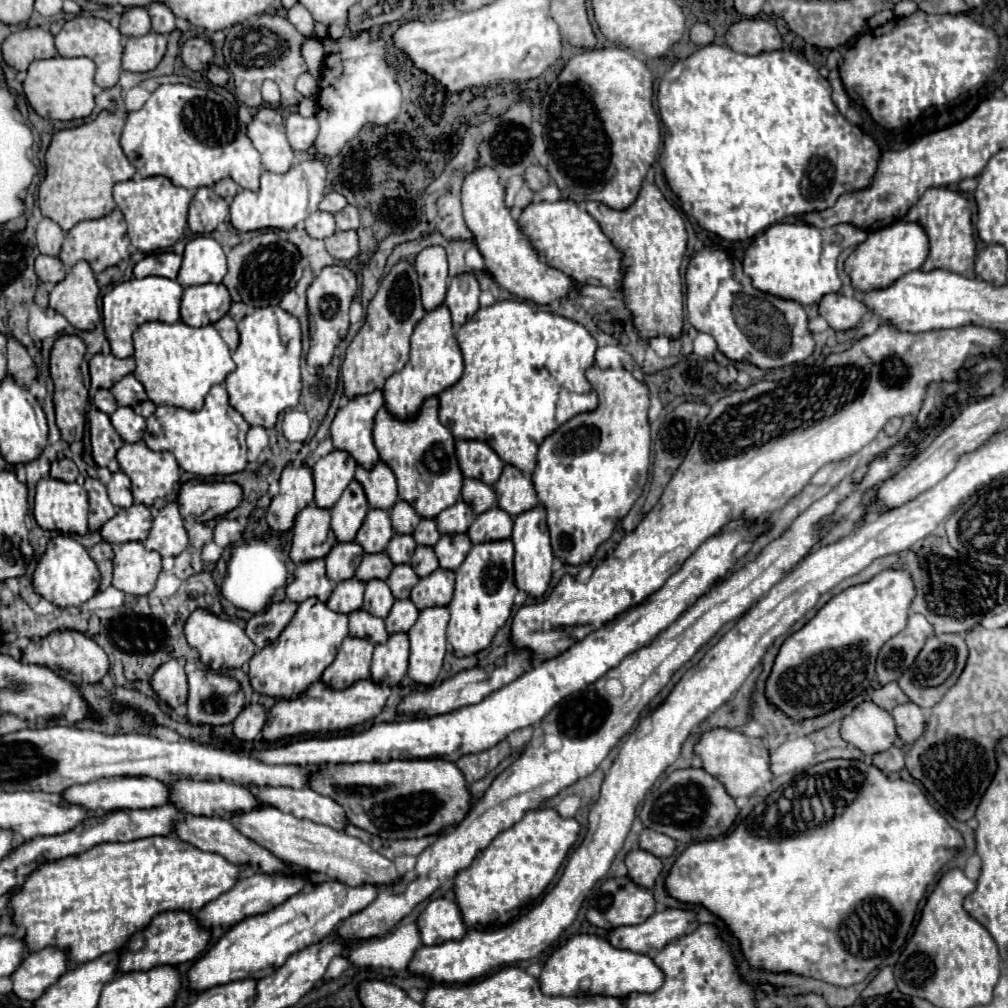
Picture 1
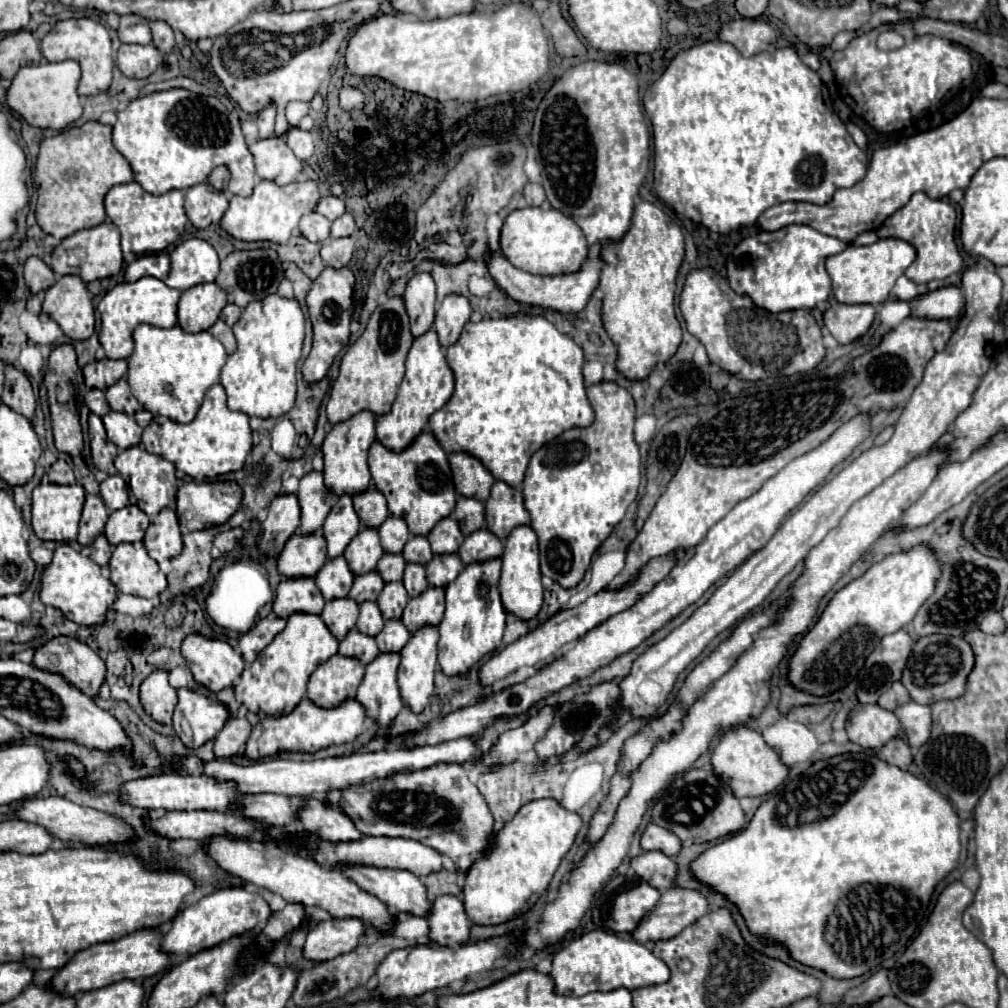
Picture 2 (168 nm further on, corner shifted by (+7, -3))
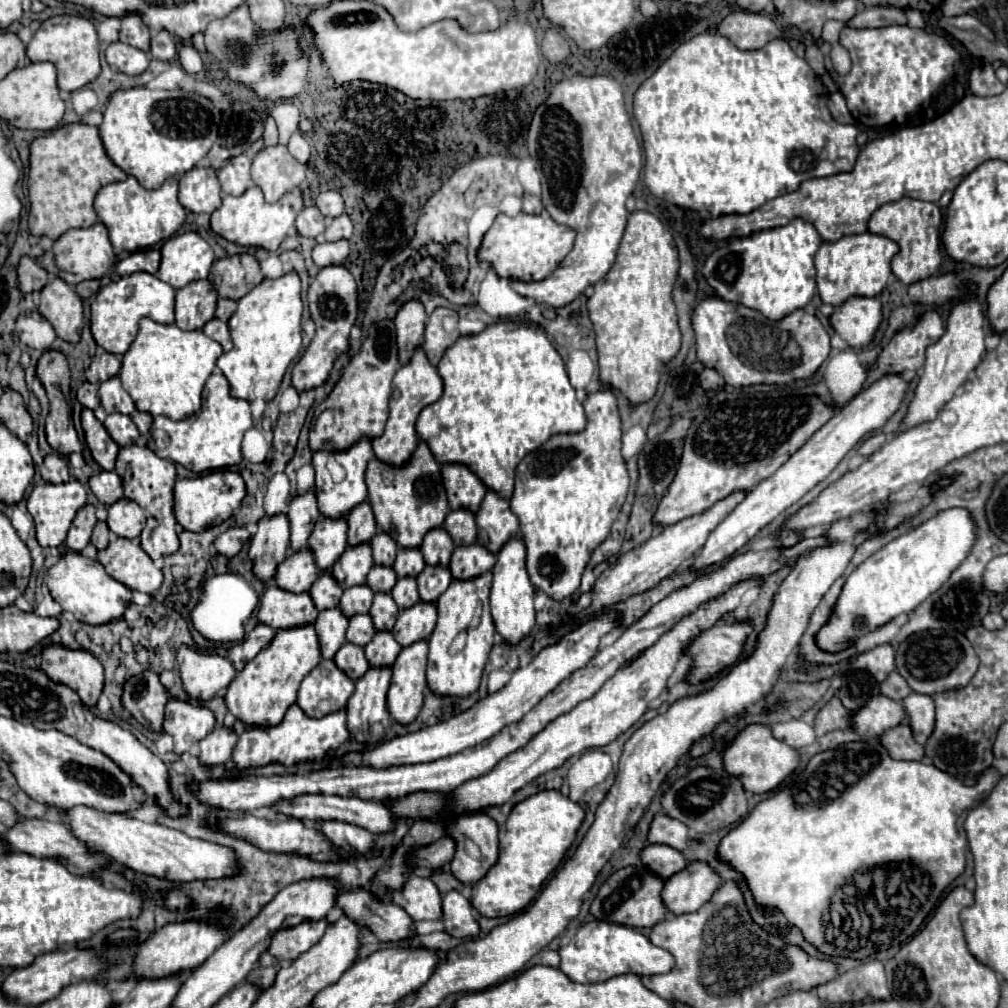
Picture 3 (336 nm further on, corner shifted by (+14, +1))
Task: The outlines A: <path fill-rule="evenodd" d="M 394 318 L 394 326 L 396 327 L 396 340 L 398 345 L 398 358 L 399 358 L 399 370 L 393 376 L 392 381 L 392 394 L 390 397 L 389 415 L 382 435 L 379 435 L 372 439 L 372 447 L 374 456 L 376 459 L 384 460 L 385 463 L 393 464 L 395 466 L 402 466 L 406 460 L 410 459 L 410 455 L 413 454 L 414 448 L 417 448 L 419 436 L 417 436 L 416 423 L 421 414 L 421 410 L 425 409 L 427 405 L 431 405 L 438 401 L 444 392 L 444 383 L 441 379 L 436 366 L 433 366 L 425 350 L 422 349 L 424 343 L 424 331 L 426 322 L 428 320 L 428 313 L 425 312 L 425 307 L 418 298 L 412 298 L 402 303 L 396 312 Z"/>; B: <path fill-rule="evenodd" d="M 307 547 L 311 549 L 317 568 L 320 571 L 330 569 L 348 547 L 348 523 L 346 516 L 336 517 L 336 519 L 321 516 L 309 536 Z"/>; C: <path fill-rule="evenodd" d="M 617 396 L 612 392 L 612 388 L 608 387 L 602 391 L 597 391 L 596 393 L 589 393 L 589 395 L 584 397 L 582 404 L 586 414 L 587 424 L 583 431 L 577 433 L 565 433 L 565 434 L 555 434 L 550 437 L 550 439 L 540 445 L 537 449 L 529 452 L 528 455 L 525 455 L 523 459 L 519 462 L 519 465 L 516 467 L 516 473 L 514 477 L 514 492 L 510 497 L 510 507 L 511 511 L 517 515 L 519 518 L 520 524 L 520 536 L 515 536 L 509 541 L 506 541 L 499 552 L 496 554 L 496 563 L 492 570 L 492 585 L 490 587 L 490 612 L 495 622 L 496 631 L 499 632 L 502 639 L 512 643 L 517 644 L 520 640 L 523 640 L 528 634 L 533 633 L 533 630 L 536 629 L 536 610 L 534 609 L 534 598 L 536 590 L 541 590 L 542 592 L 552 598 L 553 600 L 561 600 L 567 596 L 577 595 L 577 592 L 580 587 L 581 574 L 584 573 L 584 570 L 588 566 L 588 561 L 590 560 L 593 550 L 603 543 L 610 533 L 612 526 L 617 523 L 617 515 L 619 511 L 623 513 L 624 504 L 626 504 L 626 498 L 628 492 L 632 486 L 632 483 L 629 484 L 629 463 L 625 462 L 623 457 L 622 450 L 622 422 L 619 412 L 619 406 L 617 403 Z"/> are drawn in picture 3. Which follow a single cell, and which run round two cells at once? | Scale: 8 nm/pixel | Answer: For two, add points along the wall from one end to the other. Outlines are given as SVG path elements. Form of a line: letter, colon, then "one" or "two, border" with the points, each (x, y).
A: two, border (421, 346), (410, 355), (407, 362), (400, 364)
B: one
C: two, border (520, 535), (526, 549), (526, 573), (536, 589)

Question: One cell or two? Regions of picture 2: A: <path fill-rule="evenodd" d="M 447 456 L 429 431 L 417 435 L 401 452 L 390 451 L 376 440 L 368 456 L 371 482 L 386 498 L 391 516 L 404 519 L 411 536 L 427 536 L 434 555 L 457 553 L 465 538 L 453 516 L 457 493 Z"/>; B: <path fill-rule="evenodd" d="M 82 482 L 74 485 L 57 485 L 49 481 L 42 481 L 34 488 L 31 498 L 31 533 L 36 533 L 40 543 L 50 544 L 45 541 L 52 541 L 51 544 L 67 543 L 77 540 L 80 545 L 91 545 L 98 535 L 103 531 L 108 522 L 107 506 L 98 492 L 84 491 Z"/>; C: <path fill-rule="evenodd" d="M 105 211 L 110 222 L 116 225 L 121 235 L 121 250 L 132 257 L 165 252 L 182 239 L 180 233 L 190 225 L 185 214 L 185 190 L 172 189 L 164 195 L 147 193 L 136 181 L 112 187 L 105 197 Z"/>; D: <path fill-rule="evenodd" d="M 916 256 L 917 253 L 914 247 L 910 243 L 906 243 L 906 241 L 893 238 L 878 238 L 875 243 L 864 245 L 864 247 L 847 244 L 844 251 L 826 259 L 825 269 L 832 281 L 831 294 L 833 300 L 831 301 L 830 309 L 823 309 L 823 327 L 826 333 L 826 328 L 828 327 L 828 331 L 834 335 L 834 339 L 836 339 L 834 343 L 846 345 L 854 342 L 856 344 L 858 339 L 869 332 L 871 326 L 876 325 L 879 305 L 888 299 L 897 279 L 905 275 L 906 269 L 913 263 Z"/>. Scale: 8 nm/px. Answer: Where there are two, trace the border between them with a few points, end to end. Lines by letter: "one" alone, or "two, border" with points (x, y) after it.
A: two, border (452, 516), (442, 518), (427, 535)
B: two, border (88, 491), (78, 521), (77, 539)
C: one
D: two, border (832, 300), (844, 303), (869, 303), (877, 307)

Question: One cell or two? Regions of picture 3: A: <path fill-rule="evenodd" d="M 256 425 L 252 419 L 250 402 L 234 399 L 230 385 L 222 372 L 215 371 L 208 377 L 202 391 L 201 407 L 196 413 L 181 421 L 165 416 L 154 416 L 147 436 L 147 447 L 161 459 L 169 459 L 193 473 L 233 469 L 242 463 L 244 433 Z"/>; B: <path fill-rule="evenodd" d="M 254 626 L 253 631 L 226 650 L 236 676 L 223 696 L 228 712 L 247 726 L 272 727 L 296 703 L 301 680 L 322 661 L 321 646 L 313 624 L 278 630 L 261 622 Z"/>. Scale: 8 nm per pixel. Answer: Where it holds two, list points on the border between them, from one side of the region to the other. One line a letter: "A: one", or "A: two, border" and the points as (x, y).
A: one
B: two, border (276, 630), (272, 639), (240, 671), (236, 672)

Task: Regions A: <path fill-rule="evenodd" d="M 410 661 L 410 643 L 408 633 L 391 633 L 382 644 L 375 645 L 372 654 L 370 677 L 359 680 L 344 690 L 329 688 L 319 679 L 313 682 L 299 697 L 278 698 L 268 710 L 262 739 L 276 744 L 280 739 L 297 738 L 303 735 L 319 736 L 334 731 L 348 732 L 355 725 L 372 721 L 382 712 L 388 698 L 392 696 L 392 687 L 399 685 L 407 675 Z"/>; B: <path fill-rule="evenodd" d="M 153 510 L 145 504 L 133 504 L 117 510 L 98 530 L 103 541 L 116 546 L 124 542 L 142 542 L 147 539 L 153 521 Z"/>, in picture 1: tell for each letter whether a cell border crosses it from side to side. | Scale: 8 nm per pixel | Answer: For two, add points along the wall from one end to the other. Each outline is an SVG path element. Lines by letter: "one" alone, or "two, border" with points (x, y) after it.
A: two, border (370, 677), (381, 682), (391, 687)
B: one

